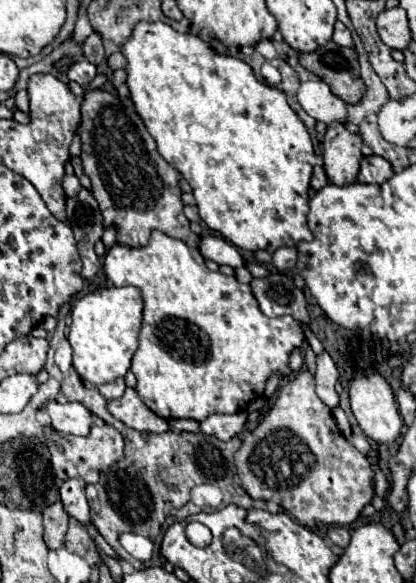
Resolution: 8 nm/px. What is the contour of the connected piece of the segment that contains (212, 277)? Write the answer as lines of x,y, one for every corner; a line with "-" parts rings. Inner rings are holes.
153,230
149,242
141,248
111,246
103,260
103,272
113,286
131,284
143,296
143,326
139,348
131,360
131,372
137,376
135,390
157,416
165,420
191,418
201,422
211,414
235,414
263,396
265,382
273,372
289,376
289,354
305,338
297,320
293,316
267,318
257,308
251,286
237,282
235,276
211,272
197,248

